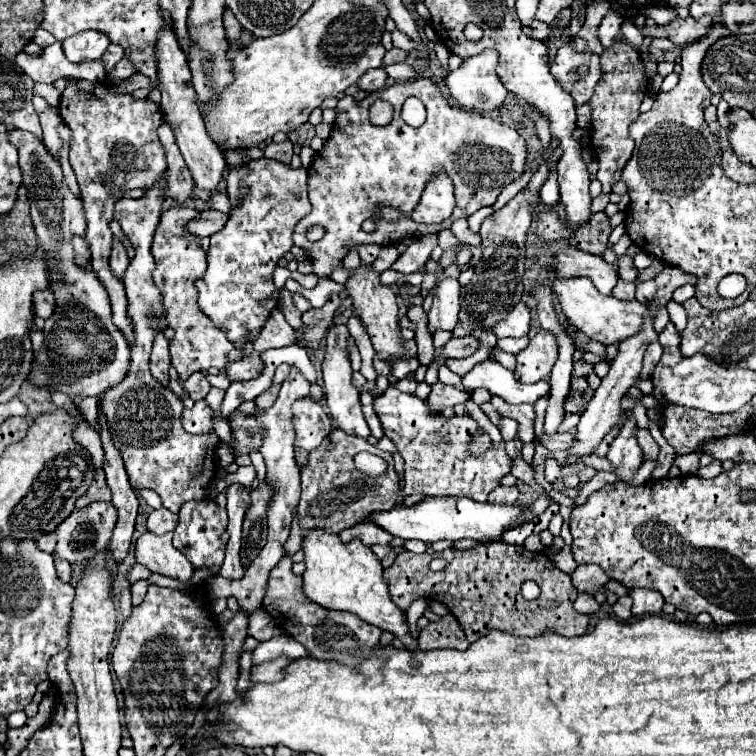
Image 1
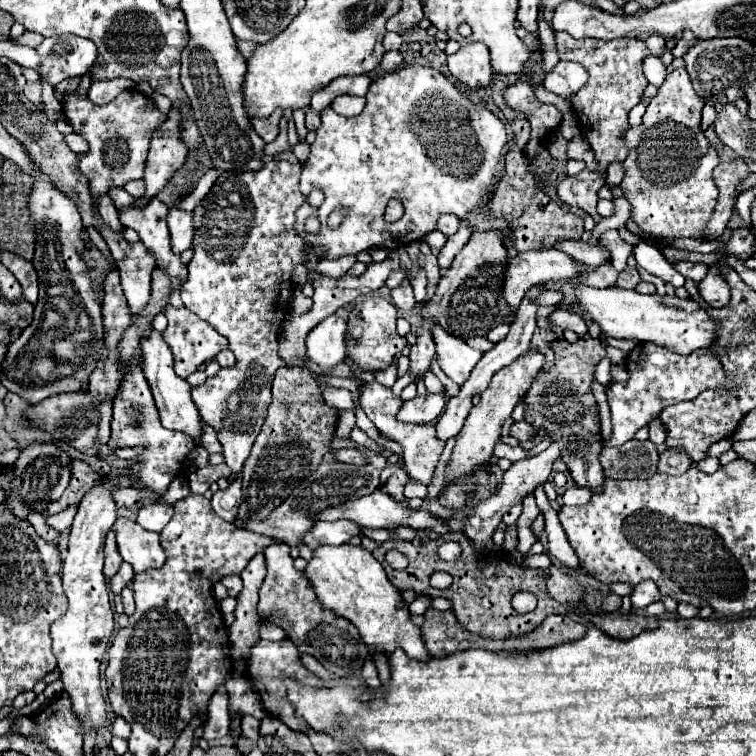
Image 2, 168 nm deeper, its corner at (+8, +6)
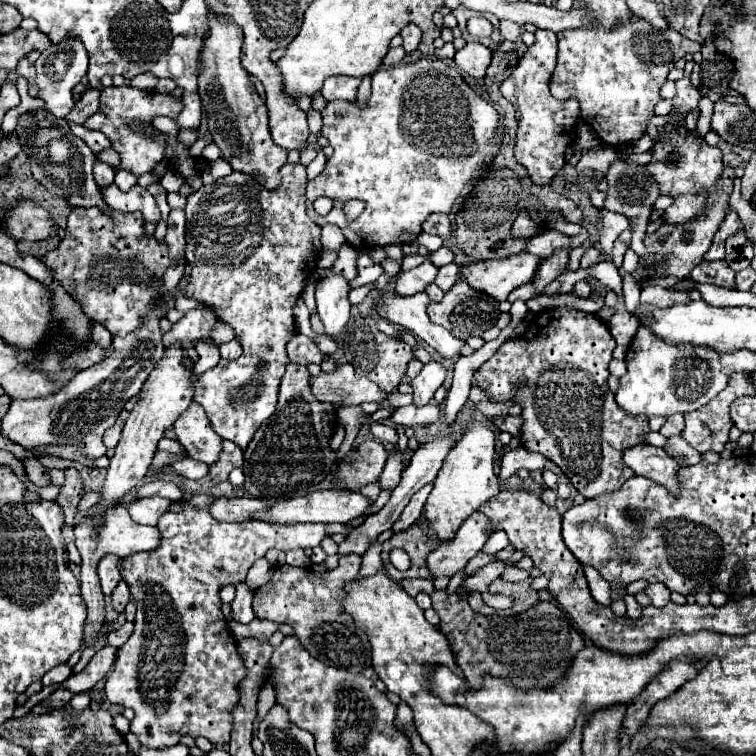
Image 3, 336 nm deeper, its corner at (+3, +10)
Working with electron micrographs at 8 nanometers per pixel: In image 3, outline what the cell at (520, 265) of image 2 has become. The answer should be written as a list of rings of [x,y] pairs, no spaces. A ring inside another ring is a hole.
[[[517,254],[501,260],[471,262],[459,268],[459,276],[479,292],[495,298],[497,302],[507,300],[509,292],[533,280],[539,268],[539,258],[533,254]]]

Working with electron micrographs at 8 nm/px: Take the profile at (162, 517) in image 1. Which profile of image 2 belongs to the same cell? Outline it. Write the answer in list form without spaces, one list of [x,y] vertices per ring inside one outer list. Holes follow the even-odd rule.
[[[154,502],[154,504],[146,504],[140,508],[138,512],[138,518],[136,522],[146,528],[146,530],[152,530],[152,532],[162,532],[162,528],[170,522],[174,510],[170,504],[166,502]]]

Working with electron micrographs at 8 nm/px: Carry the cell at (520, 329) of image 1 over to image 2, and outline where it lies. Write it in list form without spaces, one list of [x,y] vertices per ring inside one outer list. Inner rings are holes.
[[[544,292],[536,298],[536,304],[538,306],[556,306],[560,300],[562,300],[560,292]]]

